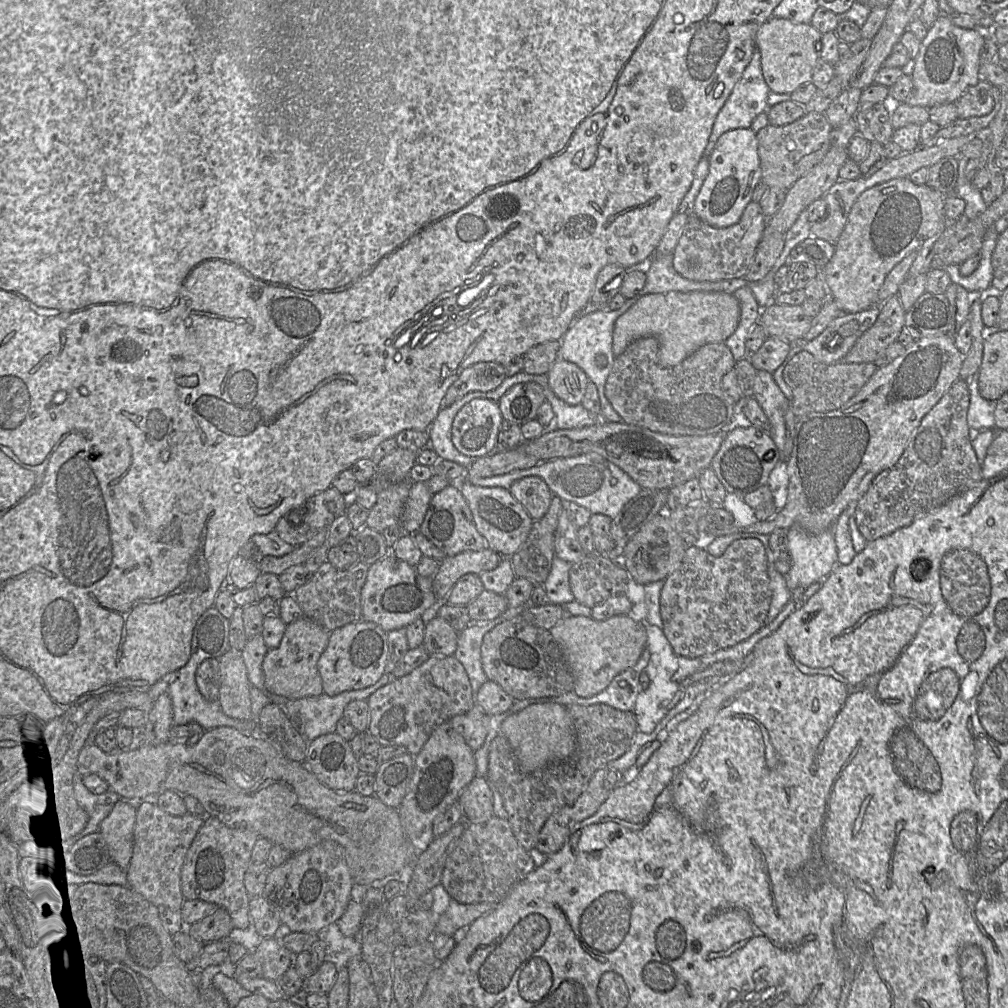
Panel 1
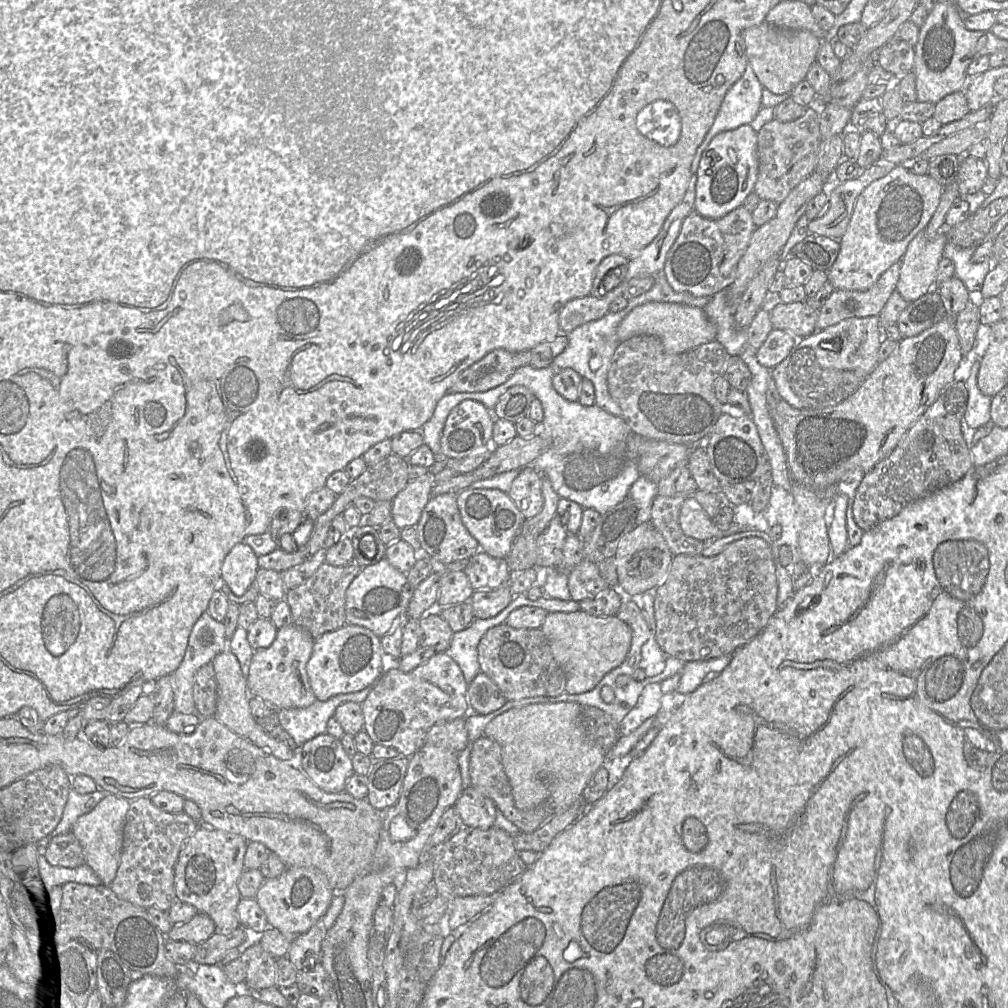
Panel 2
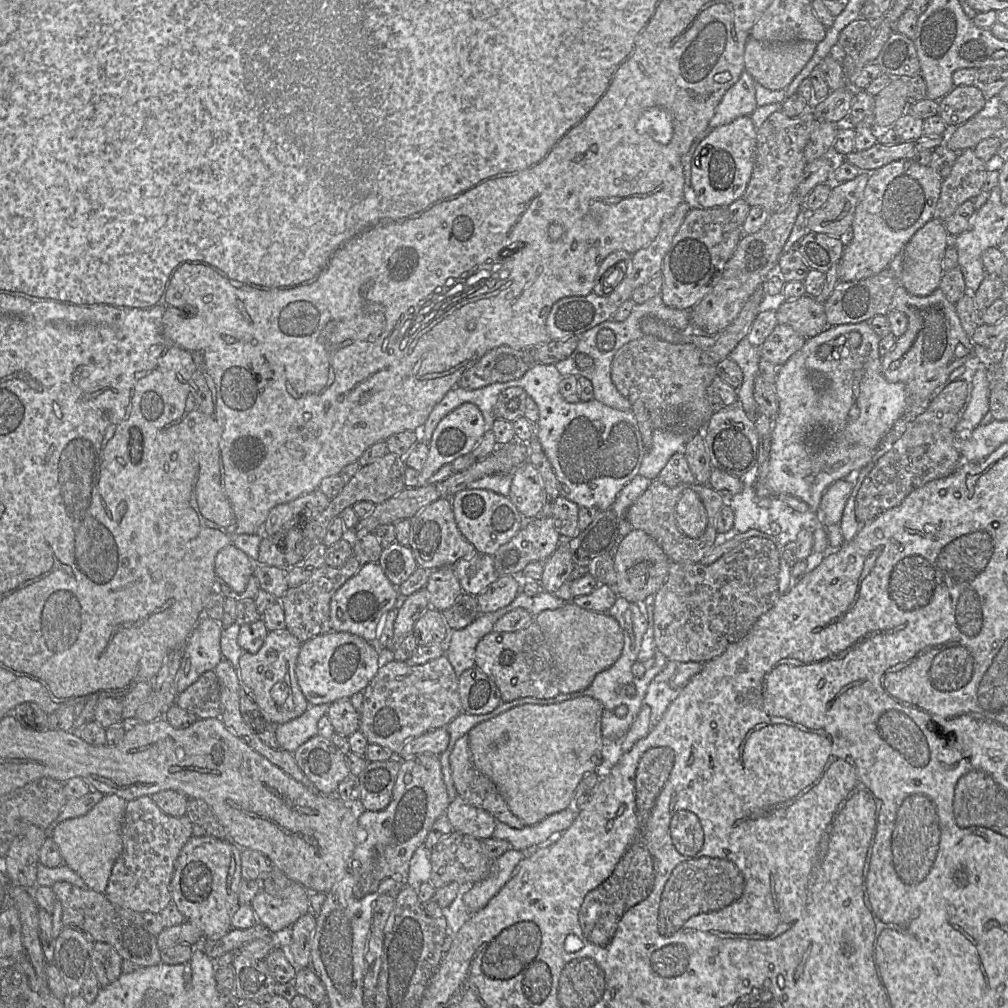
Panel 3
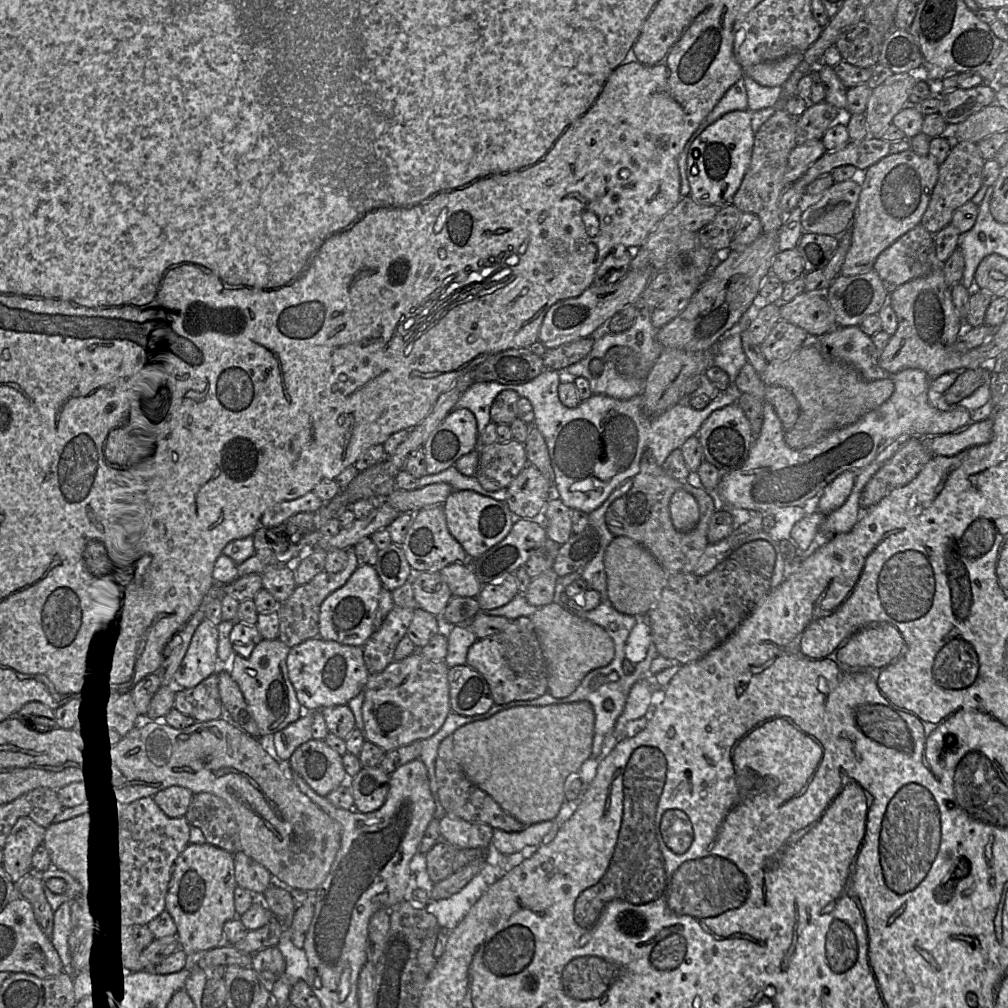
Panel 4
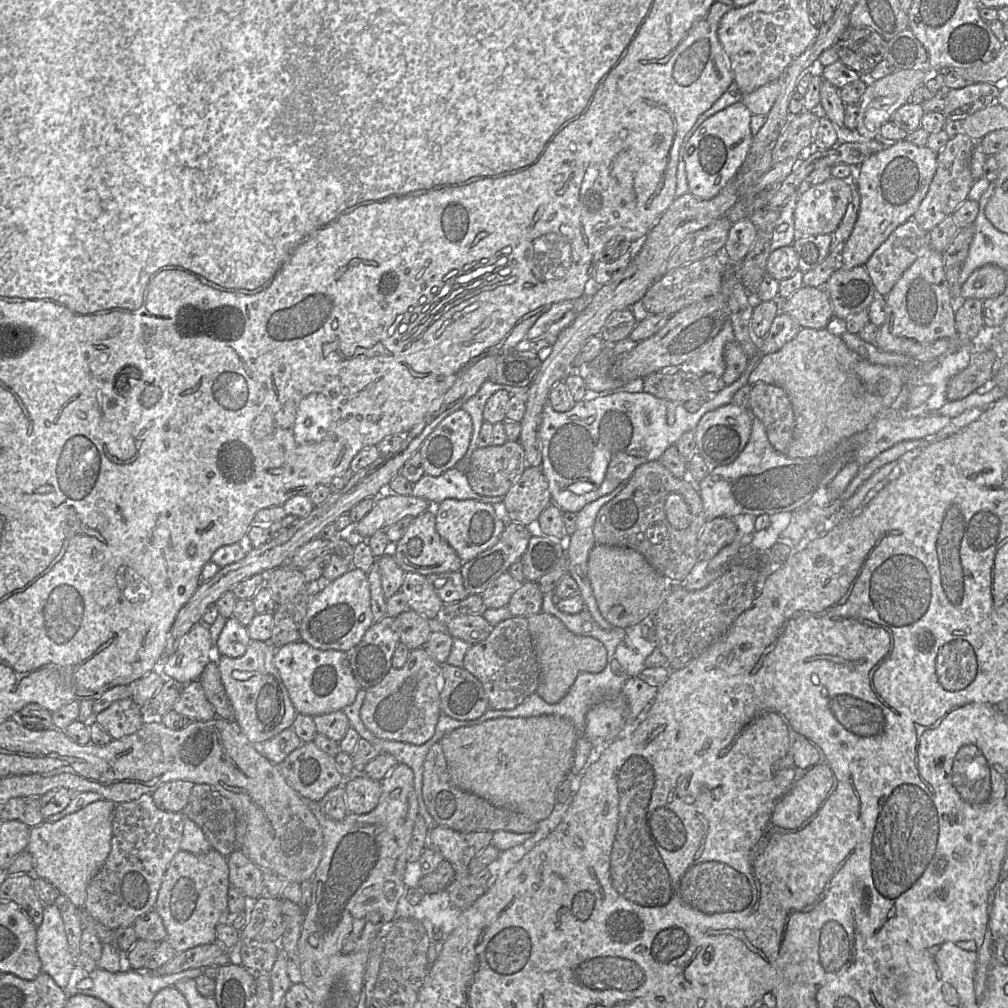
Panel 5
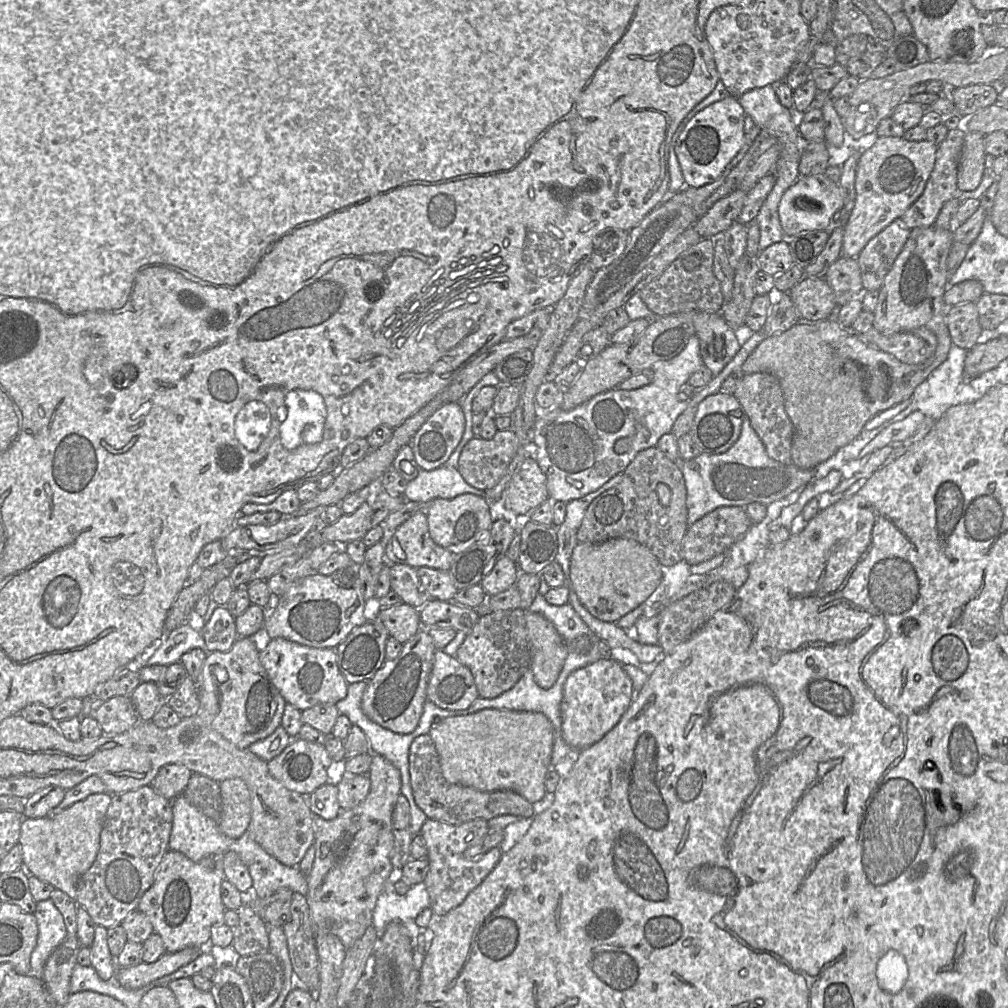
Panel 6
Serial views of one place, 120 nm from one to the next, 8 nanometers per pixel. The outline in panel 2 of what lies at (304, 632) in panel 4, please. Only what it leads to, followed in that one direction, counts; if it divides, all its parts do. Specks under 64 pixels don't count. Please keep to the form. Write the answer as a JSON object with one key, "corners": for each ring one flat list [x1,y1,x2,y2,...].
{"corners":[[354,558,344,566,324,562,305,583,288,589,284,599,290,607,292,624,306,630,314,639,345,626,346,590,362,568]]}

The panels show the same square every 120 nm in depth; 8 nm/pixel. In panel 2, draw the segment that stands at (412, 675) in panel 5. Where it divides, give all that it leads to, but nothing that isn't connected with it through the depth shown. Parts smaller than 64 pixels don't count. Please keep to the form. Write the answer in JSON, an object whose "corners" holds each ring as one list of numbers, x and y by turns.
{"corners":[[446,652,435,653,425,663,410,672,401,671,396,661,399,660,388,660,388,667,374,683,368,696,361,704,364,718,363,731,375,744,394,747,401,756,411,757,423,747,431,727,437,723,464,718,469,713,468,683,458,664]]}

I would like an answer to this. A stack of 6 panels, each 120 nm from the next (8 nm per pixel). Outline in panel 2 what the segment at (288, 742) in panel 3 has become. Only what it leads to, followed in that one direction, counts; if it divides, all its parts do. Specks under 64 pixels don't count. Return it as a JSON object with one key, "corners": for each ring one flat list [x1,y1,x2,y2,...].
{"corners":[[371,684,358,692,339,694,326,701,316,699,304,708,277,709,279,722,301,748,307,741,326,733,327,722,340,704,349,701,362,704,373,686]]}

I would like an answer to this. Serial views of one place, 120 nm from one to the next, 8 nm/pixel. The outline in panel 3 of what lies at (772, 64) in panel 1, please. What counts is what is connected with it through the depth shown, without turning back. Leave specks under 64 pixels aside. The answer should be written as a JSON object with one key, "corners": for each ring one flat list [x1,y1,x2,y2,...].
{"corners":[[749,37,744,52,744,69,765,88,785,89,813,56,817,43,809,40,795,40,786,43,769,44]]}

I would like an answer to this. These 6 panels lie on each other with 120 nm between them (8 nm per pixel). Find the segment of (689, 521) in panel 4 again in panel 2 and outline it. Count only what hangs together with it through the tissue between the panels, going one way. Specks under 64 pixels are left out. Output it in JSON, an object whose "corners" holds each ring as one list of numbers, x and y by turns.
{"corners":[[686,499,680,510,679,516,680,526,686,536,695,538,703,542,711,542,716,538,729,536,733,533,728,533,726,530,721,530,714,521,712,521,700,504,695,499]]}

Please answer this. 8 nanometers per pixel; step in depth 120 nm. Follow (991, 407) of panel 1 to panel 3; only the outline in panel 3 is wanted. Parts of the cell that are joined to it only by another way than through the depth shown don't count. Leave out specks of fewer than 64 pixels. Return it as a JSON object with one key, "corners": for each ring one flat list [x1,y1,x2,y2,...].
{"corners":[[979,363,972,382,968,384,968,401,956,425,956,433,961,430,973,430,979,426,981,419,990,410,990,389,985,380,986,367]]}

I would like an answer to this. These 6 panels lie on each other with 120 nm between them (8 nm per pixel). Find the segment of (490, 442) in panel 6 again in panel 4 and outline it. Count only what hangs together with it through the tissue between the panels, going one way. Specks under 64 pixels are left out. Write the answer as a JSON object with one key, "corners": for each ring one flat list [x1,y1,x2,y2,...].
{"corners":[[514,439,484,448,479,454,475,477,487,491,508,488,523,468,528,466,524,444]]}

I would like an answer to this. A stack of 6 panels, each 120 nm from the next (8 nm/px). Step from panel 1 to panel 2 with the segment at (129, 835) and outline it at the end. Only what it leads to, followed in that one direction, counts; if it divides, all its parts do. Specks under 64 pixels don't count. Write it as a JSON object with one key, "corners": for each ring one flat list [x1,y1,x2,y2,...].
{"corners":[[108,794,89,813,80,816,74,823,73,833,83,849,85,864,88,865,101,880,101,884,110,887,116,877,121,861,124,841,124,827,130,801,126,798]]}

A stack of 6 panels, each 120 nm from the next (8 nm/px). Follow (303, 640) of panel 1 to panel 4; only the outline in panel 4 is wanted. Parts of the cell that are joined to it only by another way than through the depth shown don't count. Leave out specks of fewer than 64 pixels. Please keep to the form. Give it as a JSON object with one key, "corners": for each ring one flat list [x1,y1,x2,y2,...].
{"corners":[[262,639,253,648,248,658,234,654,228,672,239,686,249,712,260,732,259,739,267,746,274,733,295,722,304,712,295,689,289,679,286,659,290,648,279,639]]}

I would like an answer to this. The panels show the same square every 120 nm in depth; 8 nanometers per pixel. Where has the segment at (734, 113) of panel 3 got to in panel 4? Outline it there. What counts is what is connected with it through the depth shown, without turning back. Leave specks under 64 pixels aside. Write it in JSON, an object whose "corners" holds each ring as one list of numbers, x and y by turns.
{"corners":[[744,74,735,84,733,84,722,96,719,102,715,105,713,110,700,123,699,127,692,134,695,139,707,126,715,122,724,114,735,110,747,110,748,100,744,83]]}

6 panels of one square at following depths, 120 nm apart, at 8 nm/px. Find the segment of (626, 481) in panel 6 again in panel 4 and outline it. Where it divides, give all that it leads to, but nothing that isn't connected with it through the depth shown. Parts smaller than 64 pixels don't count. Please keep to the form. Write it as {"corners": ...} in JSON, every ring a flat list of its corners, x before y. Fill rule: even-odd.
{"corners":[[651,451,643,453,640,470,632,478,633,485,623,496,608,507,605,522,614,537,625,536,646,548,668,573,692,573,708,547,708,527,713,514,719,508,716,493,705,488,695,488,689,481,678,481,668,476,657,465],[683,490,690,493,699,505,699,522,690,532,678,532,673,526,670,515,670,501,673,494]]}

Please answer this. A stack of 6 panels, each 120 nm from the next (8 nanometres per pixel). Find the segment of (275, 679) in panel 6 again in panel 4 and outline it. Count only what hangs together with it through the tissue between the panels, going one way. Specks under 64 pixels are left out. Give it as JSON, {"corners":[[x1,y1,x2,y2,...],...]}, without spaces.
{"corners":[[318,636,291,647,286,665,297,700,306,712,347,704,364,691,370,676,363,660,362,647,340,644]]}

